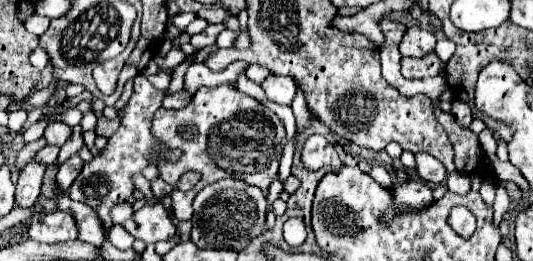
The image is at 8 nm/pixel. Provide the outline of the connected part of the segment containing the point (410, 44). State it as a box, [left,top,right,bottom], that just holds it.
[401,26,435,56]

